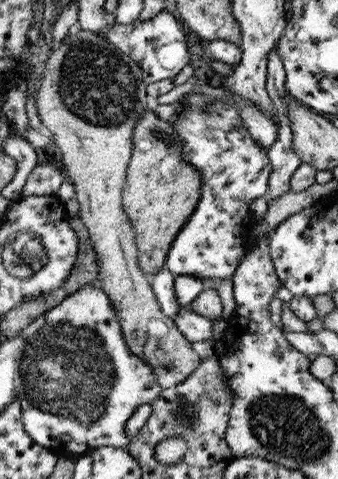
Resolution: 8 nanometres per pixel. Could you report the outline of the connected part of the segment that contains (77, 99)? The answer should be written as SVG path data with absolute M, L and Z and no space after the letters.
M74 27L46 61L36 93L35 109L46 134L52 139L52 145L60 153L64 178L74 186L77 216L86 227L96 253L100 281L98 288L108 295L108 301L114 307L124 343L133 354L148 364L161 389L178 385L200 365L200 357L190 348L191 343L176 329L174 322L164 316L150 287L149 277L138 268L132 224L128 223L121 204L121 189L132 149L132 130L136 120L146 110L145 83L140 69L102 35Z

